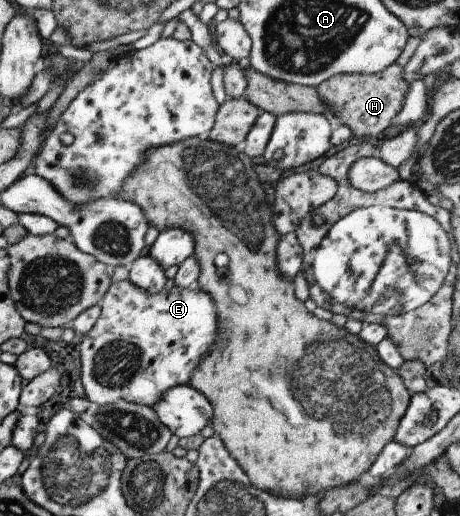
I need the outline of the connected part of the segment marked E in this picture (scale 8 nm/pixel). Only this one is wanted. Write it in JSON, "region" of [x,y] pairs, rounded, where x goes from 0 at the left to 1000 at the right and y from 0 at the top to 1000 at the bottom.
{"region":[[[276,541],[246,548],[215,591],[220,609],[213,622],[167,665],[185,769],[209,785],[239,785],[267,773],[333,787],[357,760],[378,748],[409,744],[428,703],[452,684],[470,653],[474,612],[463,579],[433,558],[393,558],[370,547],[346,570],[326,572]]]}

